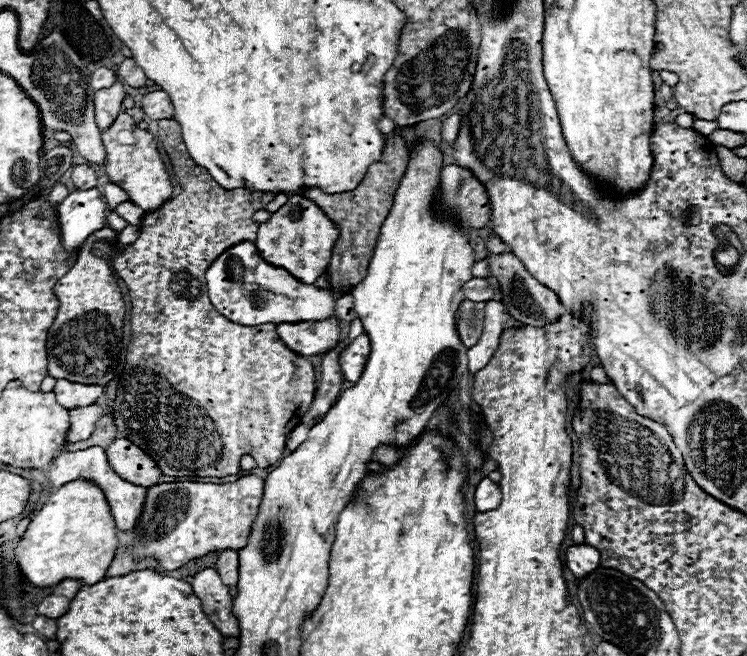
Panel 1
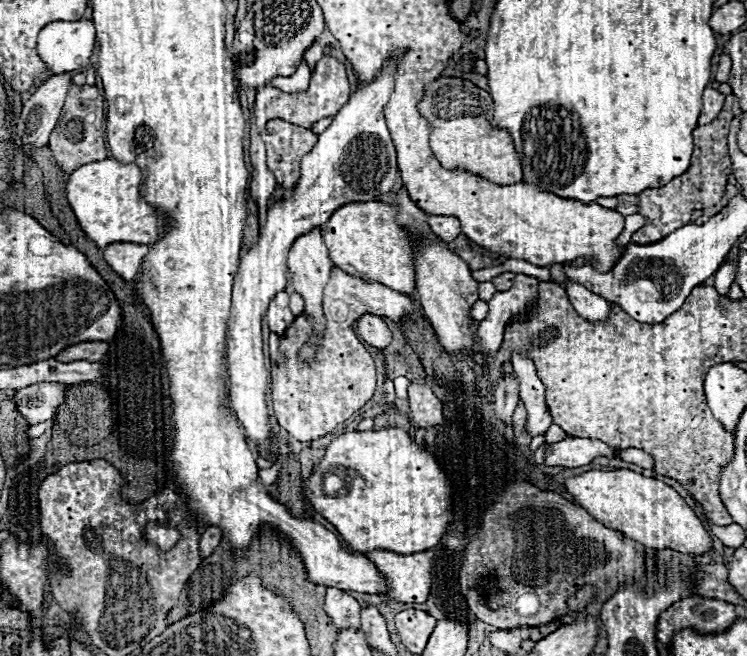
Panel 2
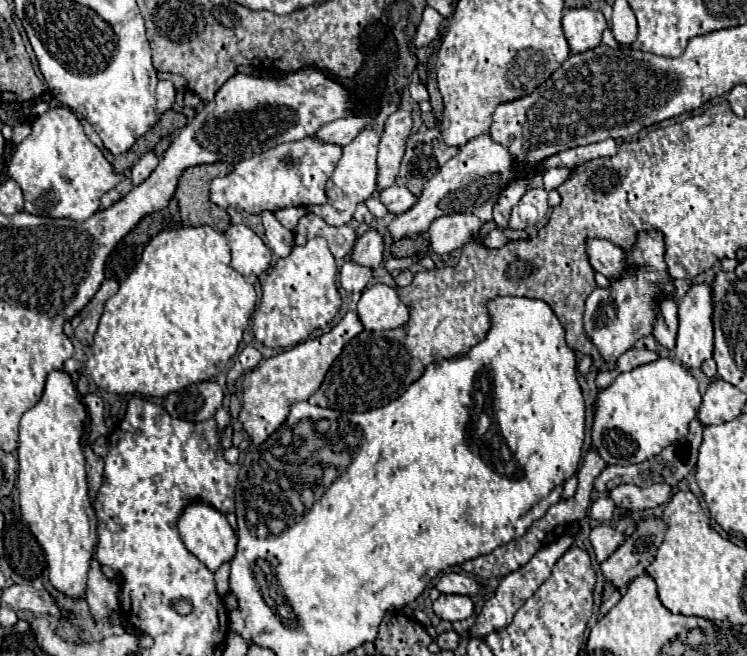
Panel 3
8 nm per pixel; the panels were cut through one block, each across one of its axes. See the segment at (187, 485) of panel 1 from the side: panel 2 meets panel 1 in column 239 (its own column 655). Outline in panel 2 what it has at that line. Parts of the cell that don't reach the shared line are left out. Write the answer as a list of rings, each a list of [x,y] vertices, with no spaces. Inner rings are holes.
[[[590,470],[582,476],[568,478],[566,490],[606,528],[620,530],[622,534],[644,544],[646,548],[670,548],[692,556],[700,556],[712,550],[712,538],[702,526],[702,520],[674,488],[660,480],[646,478],[632,470]]]

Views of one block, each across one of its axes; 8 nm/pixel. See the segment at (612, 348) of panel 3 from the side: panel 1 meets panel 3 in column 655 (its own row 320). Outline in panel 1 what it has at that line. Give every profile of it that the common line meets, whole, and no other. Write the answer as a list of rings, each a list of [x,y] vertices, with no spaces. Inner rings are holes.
[[[240,242],[222,252],[204,274],[208,284],[210,302],[228,320],[244,326],[256,324],[280,324],[280,322],[320,322],[332,316],[334,298],[328,290],[304,284],[288,274],[284,268],[276,268],[262,260],[254,242]]]

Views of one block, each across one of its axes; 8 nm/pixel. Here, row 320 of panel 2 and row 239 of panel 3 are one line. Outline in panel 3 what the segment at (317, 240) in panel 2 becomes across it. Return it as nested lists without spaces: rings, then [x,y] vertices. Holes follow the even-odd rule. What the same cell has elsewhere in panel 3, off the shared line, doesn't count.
[[[312,238],[304,246],[294,246],[286,258],[278,258],[274,268],[268,270],[268,276],[262,284],[260,308],[256,308],[252,316],[252,330],[254,330],[256,340],[268,348],[288,348],[314,336],[318,330],[326,330],[342,306],[342,298],[336,288],[336,276],[338,276],[336,260],[324,238],[318,238],[318,240]]]

